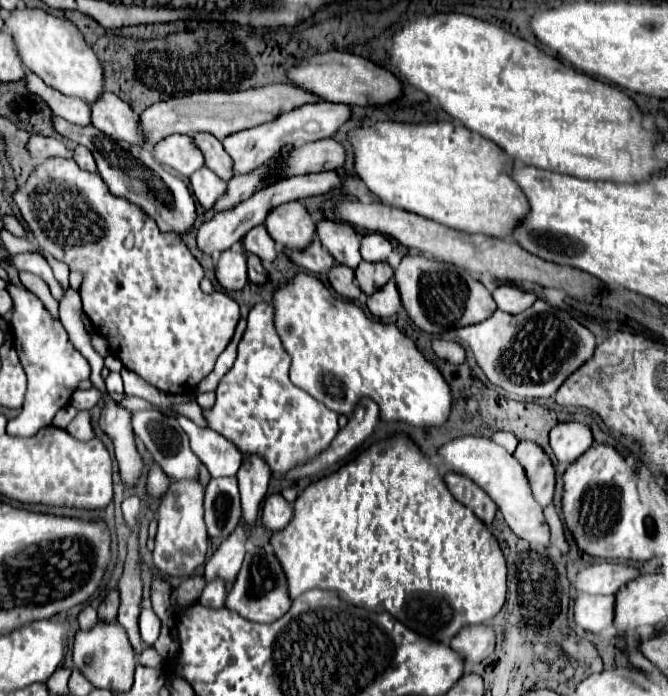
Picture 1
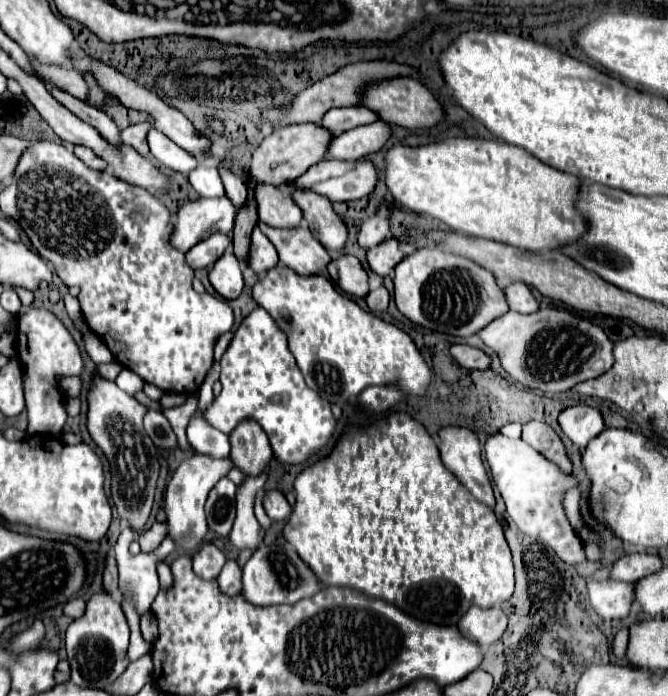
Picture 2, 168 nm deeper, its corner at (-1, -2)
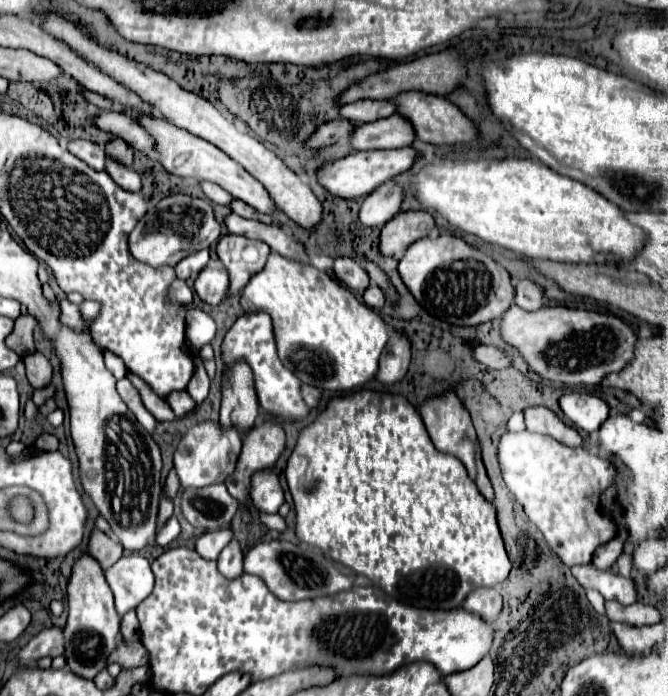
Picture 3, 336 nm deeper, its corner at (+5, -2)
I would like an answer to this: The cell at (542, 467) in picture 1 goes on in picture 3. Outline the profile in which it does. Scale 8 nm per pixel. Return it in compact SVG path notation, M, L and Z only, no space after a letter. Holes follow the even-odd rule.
M528 407L528 409L524 409L524 423L526 423L526 431L548 435L548 437L564 443L566 447L574 449L574 447L580 447L580 443L582 443L580 435L572 427L564 425L546 407Z

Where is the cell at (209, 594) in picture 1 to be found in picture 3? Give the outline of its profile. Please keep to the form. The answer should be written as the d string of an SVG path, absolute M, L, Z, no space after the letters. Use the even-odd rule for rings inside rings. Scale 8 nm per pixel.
M230 541L224 549L222 549L222 553L220 553L220 557L218 557L218 571L226 577L226 579L238 579L244 571L242 571L242 559L244 559L244 555L242 555L242 551L240 551L240 545L238 545L238 541Z

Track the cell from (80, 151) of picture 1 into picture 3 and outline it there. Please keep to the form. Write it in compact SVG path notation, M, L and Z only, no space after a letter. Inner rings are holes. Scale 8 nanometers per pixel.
M72 139L68 143L68 149L70 149L70 153L74 153L78 159L82 159L92 169L96 169L96 171L104 169L104 161L106 161L104 147L92 143L92 141L86 141L86 139Z

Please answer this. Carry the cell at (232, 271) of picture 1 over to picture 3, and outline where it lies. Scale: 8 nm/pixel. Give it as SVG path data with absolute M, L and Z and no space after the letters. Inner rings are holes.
M212 267L202 269L196 283L194 283L198 297L208 305L222 303L226 299L228 287L230 287L228 271L226 269L212 269Z

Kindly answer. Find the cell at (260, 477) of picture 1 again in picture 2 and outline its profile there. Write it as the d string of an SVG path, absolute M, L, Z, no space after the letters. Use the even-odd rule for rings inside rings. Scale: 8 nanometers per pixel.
M248 419L248 423L240 423L228 439L232 443L230 457L242 473L260 475L268 467L272 447L268 443L268 435L264 435L264 429L258 423L252 423L252 419Z

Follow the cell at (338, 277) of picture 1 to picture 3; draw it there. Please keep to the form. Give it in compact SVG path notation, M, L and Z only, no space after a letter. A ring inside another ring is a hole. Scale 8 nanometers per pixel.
M336 257L332 271L336 275L336 279L346 285L352 291L364 291L368 287L368 275L366 271L360 267L358 261L350 259L350 257Z

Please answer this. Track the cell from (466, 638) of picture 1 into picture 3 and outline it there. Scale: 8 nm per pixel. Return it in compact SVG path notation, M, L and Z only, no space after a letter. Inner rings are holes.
M494 589L494 591L474 591L474 595L466 597L466 601L462 603L462 609L478 615L488 625L492 625L502 611L502 597L500 597L498 589Z

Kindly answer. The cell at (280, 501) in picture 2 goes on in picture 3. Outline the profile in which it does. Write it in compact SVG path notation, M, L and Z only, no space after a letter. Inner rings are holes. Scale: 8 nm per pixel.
M270 469L268 475L254 475L254 487L250 489L252 503L264 513L278 513L284 503L284 493L278 483L278 475Z

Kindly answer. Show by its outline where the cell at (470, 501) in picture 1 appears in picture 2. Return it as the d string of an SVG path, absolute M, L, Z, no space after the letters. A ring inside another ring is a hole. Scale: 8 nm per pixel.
M442 427L438 431L444 465L468 487L468 491L488 507L494 507L494 493L488 471L482 463L480 443L468 427Z

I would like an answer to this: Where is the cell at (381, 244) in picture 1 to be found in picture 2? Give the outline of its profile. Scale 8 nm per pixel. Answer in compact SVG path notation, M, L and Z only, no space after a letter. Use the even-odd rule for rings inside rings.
M380 205L376 209L376 213L360 225L358 243L362 247L370 249L370 247L374 247L376 243L382 243L388 237L388 233L390 233L390 213L392 213L390 205Z

